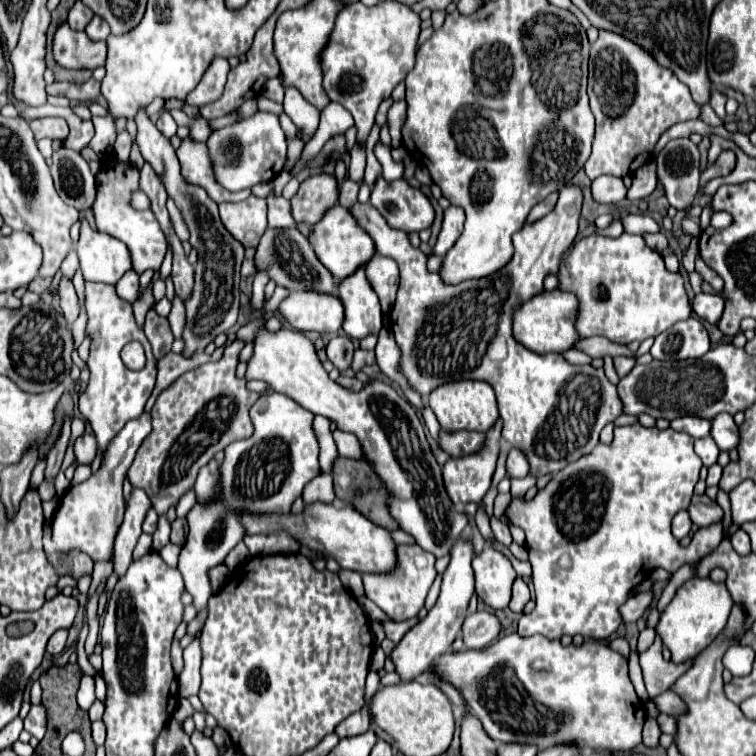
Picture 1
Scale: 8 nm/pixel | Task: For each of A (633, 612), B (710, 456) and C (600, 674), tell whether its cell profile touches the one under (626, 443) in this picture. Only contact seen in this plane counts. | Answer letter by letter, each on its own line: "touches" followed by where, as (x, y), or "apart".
A: touches (619, 608)
B: touches (696, 453)
C: touches (538, 633)

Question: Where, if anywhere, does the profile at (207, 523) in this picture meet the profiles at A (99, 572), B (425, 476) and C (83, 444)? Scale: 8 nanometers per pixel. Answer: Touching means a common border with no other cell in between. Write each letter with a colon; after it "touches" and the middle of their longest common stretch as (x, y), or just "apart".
A: apart
B: touches (294, 400)
C: apart

